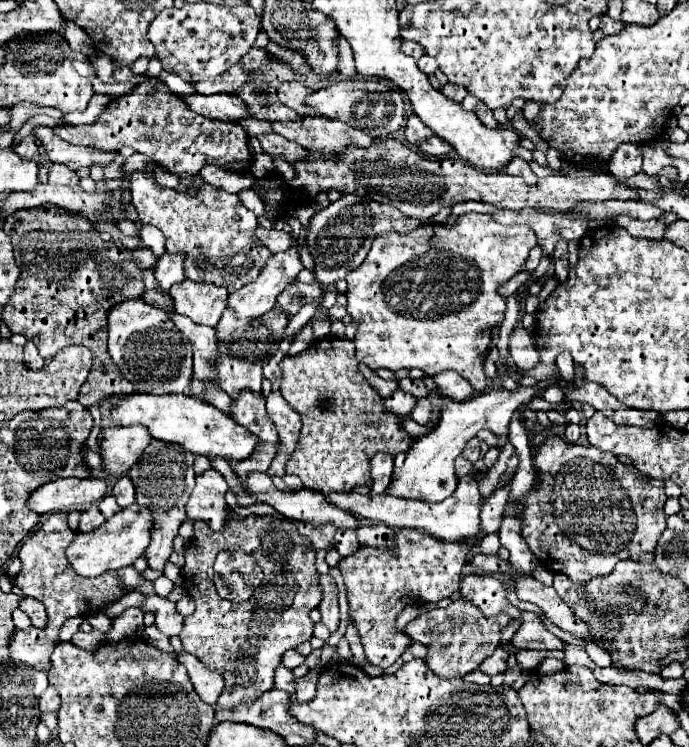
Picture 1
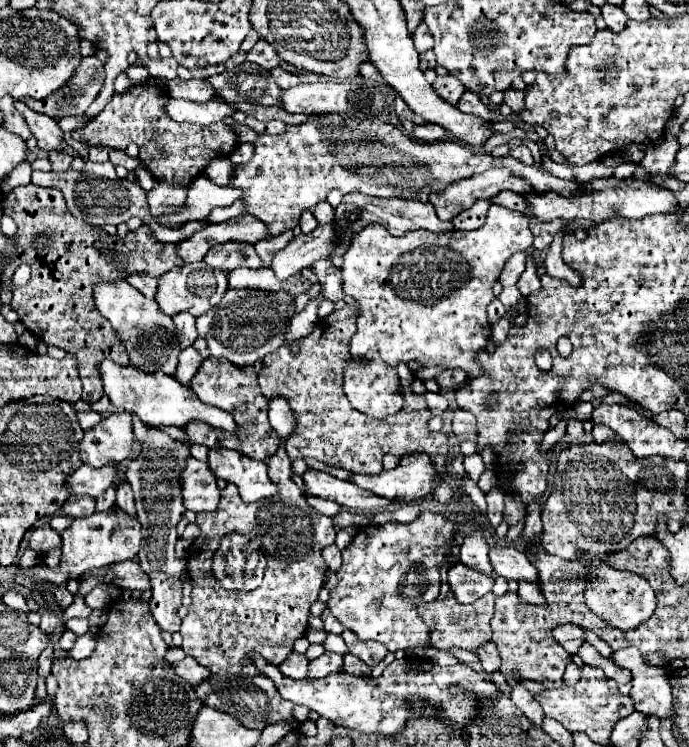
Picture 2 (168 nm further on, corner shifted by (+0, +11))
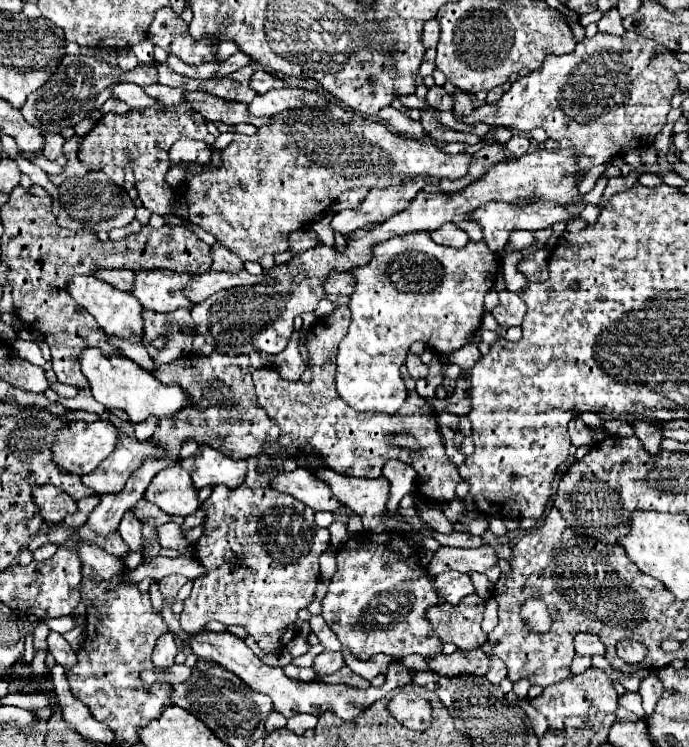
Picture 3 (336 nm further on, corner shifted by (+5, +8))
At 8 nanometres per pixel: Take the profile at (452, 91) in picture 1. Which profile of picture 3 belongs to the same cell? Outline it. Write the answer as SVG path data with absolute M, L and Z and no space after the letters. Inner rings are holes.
M433 85L429 87L429 93L427 93L427 103L439 111L449 111L453 109L453 99L451 95L441 87L441 85Z

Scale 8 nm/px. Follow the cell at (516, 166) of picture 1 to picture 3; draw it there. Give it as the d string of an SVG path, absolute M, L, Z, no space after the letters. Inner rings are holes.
M513 135L513 139L507 143L507 149L516 157L521 157L528 152L530 147L529 139L523 135Z

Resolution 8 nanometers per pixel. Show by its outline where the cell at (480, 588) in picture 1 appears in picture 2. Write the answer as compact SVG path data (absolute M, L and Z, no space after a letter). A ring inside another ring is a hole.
M454 564L448 572L448 584L454 592L454 598L460 604L468 604L468 602L478 600L480 596L488 594L492 590L494 580L464 564Z

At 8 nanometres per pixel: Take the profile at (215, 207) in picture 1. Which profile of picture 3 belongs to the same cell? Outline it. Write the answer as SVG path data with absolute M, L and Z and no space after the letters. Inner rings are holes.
M215 245L211 249L211 259L213 259L213 265L211 265L213 271L231 271L231 273L235 273L235 271L243 269L243 261L235 253L231 253L229 249L219 247L219 245Z

